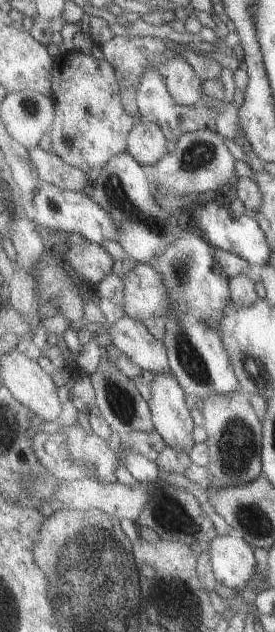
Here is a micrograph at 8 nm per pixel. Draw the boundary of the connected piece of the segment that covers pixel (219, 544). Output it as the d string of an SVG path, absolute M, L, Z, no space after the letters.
M218 535L207 548L219 582L228 588L243 591L259 572L254 548L242 536Z

